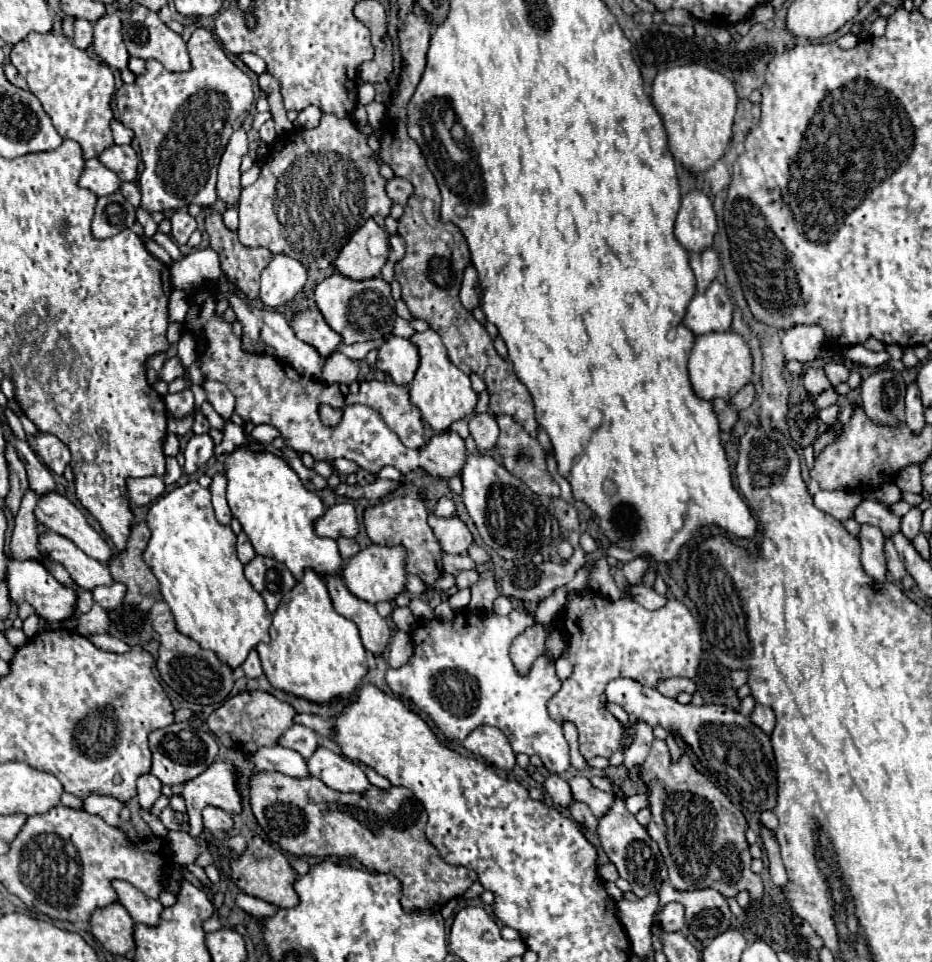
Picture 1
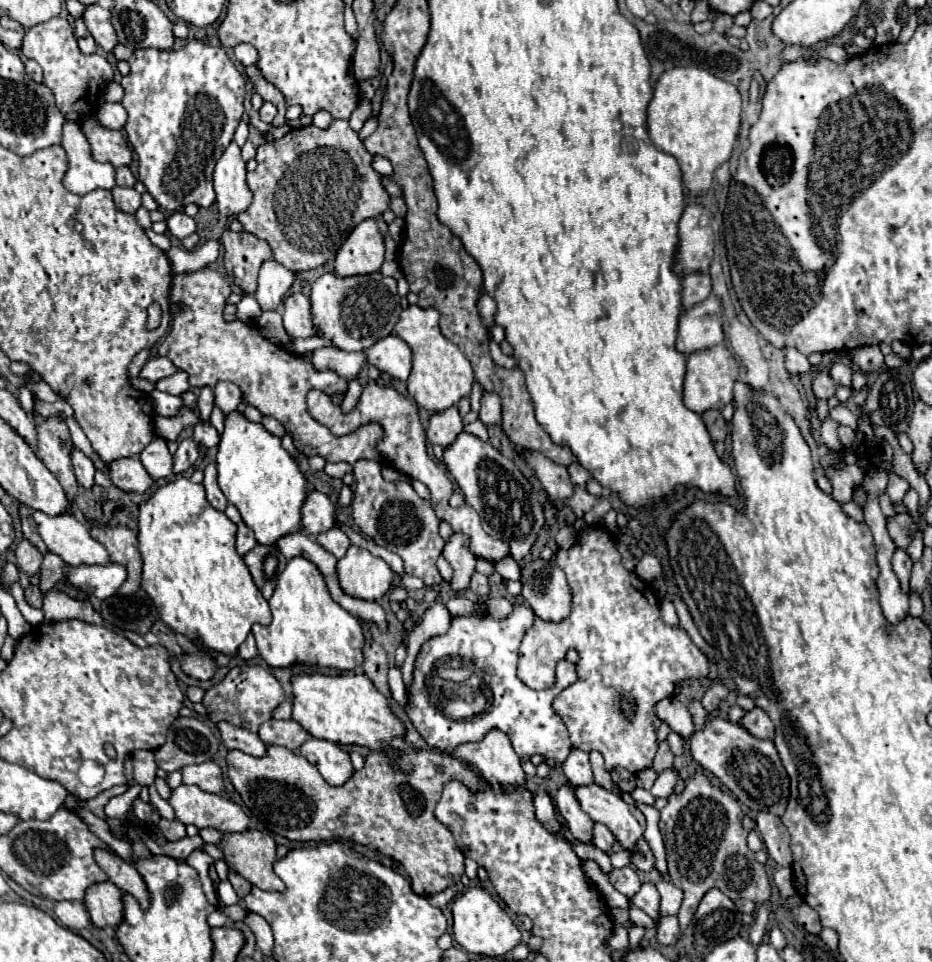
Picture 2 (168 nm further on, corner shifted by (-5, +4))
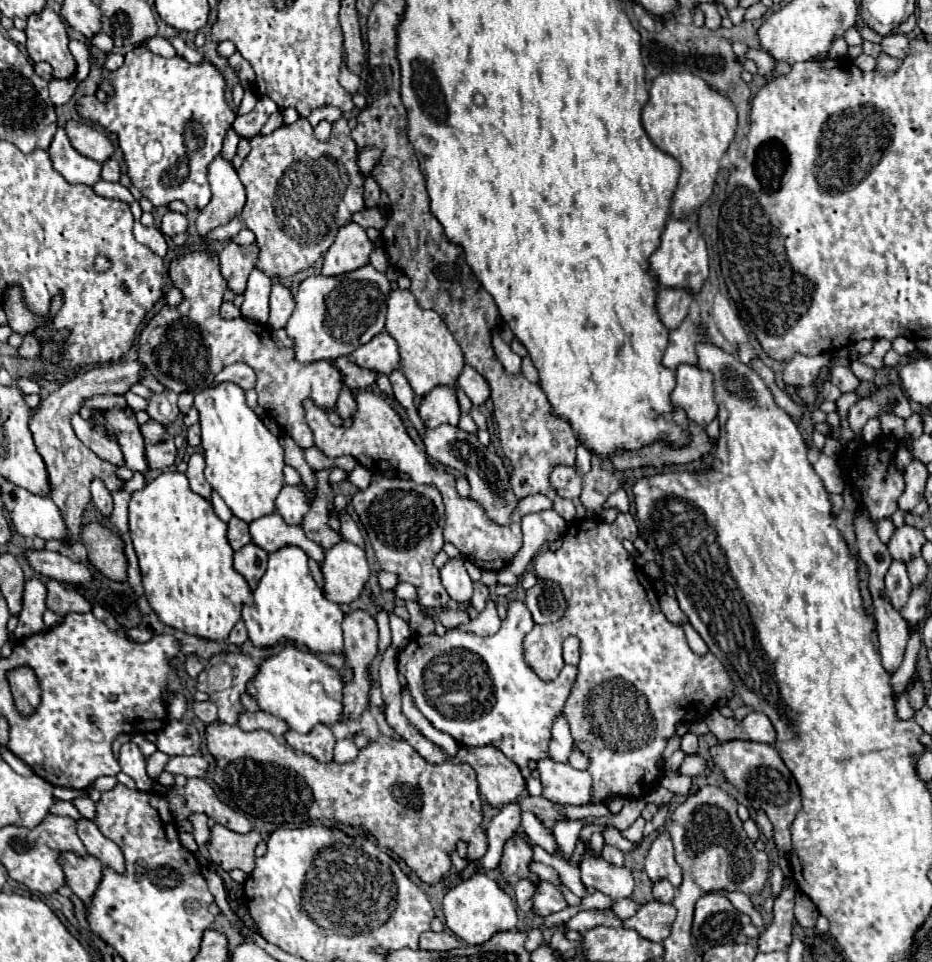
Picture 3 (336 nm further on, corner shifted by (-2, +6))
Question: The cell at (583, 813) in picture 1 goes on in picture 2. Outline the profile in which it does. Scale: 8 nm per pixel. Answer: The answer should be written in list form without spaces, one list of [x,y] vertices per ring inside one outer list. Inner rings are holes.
[[[594,823],[594,839],[592,839],[592,843],[594,843],[598,849],[608,851],[608,849],[612,847],[612,843],[614,843],[614,835],[608,831],[606,825]]]

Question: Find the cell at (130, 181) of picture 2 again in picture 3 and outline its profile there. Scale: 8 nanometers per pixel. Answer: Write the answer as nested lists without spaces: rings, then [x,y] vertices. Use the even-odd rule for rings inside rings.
[[[109,157],[109,159],[103,163],[101,179],[103,179],[103,181],[119,181],[119,163],[117,163],[113,157]]]

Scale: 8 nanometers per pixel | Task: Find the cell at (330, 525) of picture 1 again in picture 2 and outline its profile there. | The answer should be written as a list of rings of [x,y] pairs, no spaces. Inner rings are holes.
[[[310,491],[304,507],[302,507],[302,525],[306,535],[320,535],[338,525],[336,505],[328,495],[320,491]]]

